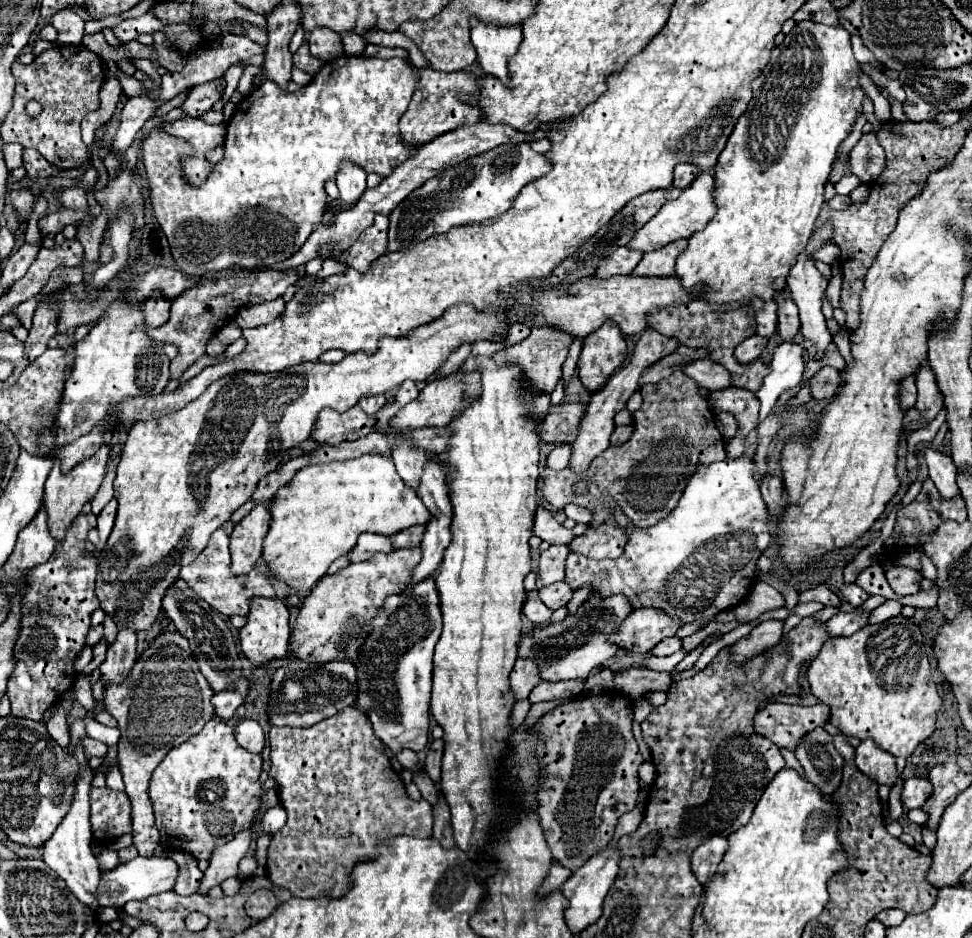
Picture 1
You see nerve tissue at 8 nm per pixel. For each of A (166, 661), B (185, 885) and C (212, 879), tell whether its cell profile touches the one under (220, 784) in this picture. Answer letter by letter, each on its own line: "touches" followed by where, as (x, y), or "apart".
A: touches (156, 767)
B: touches (185, 852)
C: touches (228, 840)

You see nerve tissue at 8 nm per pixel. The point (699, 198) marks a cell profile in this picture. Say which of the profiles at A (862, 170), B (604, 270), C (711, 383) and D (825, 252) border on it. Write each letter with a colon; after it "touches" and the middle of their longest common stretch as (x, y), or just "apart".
A: apart
B: touches (635, 249)
C: apart
D: apart

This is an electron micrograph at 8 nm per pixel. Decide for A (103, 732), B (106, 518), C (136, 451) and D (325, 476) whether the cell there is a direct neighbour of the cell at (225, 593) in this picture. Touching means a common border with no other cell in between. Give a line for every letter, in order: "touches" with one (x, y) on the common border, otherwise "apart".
A: apart
B: apart
C: touches (199, 554)
D: touches (266, 567)

